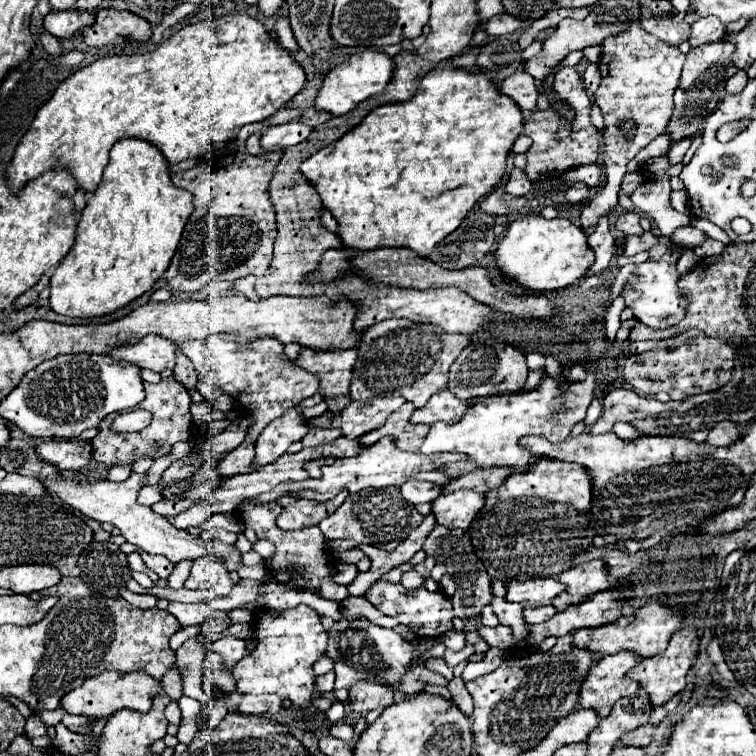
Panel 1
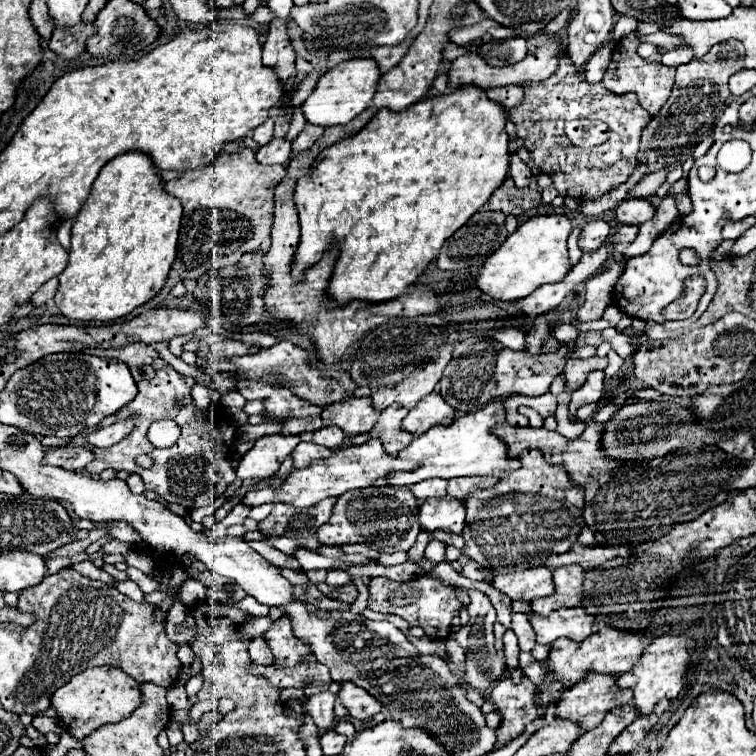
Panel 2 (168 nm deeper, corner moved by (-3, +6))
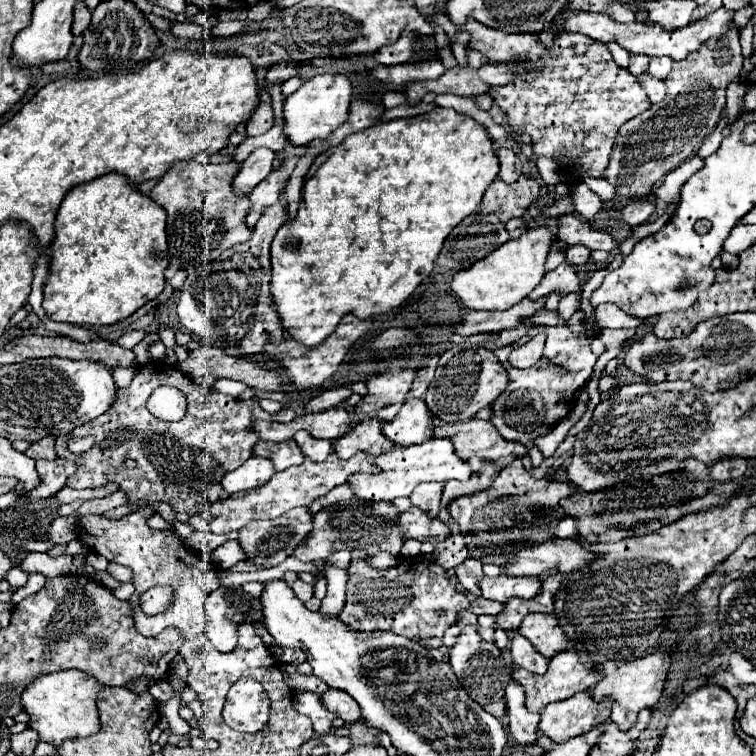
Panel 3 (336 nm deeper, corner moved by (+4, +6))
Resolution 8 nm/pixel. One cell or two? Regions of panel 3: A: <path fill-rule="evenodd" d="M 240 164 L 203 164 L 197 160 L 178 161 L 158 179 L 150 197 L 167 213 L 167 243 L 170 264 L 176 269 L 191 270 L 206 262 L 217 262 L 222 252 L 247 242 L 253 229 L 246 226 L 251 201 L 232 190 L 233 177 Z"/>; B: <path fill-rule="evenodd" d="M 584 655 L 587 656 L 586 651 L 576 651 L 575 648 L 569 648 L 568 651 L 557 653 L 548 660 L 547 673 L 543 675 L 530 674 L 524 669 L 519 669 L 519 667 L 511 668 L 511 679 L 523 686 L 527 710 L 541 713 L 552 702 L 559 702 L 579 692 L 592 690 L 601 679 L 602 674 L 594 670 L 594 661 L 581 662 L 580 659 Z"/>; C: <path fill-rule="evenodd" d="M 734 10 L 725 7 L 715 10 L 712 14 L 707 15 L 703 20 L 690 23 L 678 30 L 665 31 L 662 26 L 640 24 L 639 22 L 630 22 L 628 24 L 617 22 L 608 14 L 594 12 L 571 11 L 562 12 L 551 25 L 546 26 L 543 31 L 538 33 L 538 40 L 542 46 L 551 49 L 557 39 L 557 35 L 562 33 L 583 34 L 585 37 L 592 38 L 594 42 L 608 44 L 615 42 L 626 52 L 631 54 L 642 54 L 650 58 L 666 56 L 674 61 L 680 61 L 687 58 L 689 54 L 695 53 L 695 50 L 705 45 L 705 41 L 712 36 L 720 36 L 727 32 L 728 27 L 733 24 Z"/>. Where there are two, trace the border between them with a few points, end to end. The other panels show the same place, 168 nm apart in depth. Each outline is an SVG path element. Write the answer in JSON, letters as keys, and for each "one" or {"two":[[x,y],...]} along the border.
{"A":"one","B":"one","C":"one"}

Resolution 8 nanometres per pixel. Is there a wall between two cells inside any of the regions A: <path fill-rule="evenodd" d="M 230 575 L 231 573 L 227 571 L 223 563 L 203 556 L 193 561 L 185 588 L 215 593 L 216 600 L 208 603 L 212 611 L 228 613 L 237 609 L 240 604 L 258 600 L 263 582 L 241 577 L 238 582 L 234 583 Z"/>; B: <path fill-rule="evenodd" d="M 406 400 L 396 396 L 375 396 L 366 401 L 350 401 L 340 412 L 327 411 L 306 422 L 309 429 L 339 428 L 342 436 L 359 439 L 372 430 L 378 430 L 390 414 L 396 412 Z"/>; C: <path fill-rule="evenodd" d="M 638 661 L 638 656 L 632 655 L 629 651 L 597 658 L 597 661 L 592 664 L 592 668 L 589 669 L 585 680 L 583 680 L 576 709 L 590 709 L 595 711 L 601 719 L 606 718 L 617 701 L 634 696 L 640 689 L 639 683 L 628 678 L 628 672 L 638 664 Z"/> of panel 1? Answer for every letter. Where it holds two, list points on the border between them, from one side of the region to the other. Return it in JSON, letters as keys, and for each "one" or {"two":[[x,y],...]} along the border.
{"A":{"two":[[234,583],[224,596],[216,597]]},"B":"one","C":"one"}

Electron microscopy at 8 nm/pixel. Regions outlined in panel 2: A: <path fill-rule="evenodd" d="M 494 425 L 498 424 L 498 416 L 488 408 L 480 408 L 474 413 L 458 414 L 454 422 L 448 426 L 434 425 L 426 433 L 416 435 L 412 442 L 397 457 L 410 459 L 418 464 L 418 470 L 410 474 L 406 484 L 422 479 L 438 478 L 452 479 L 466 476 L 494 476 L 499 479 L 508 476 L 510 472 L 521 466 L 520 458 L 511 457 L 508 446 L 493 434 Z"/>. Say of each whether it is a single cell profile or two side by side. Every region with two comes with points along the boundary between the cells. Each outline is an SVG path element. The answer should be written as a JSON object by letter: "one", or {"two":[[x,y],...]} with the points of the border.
{"A":"one"}

